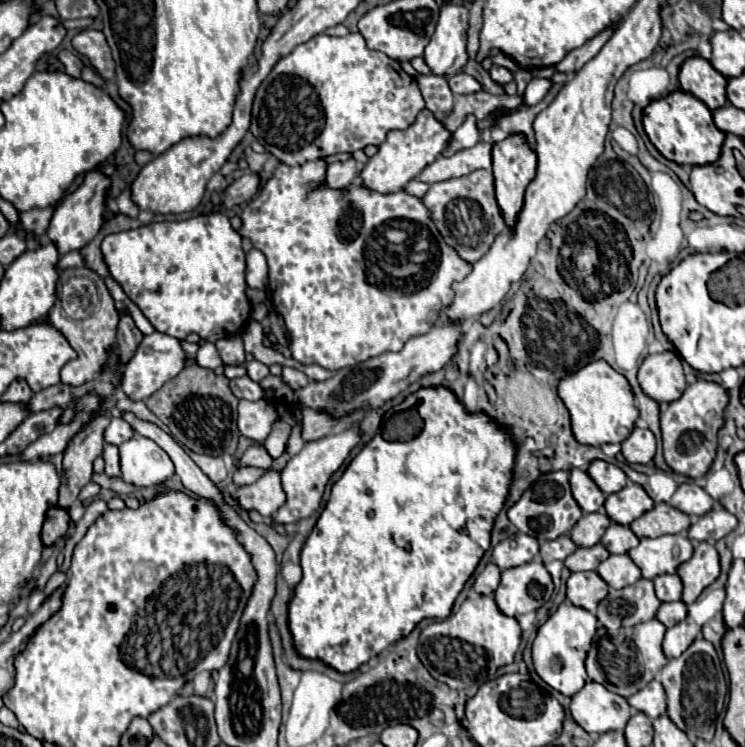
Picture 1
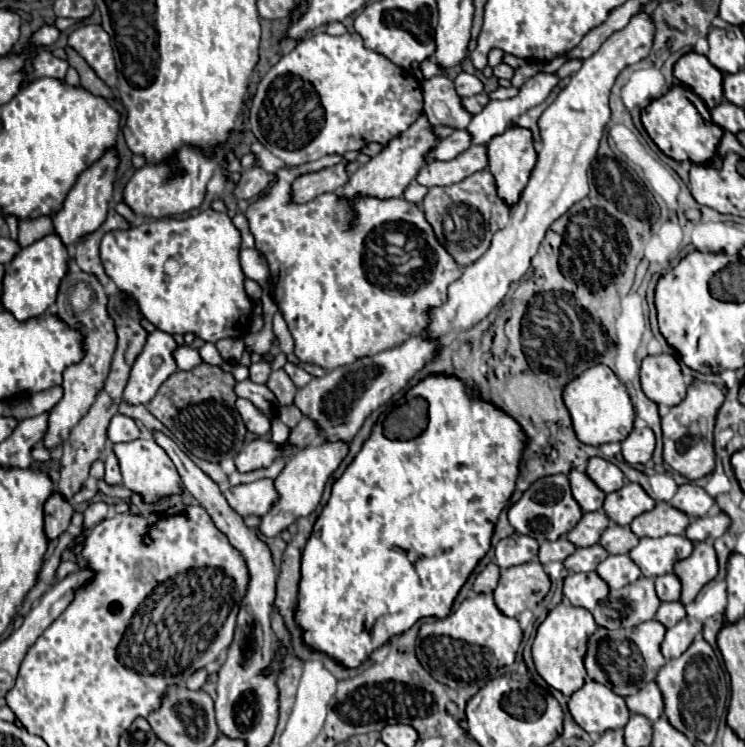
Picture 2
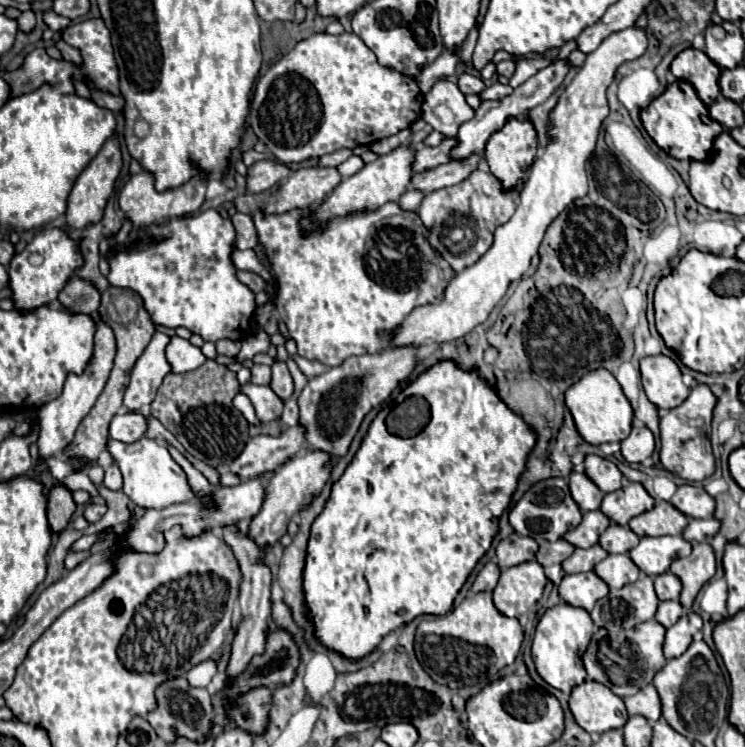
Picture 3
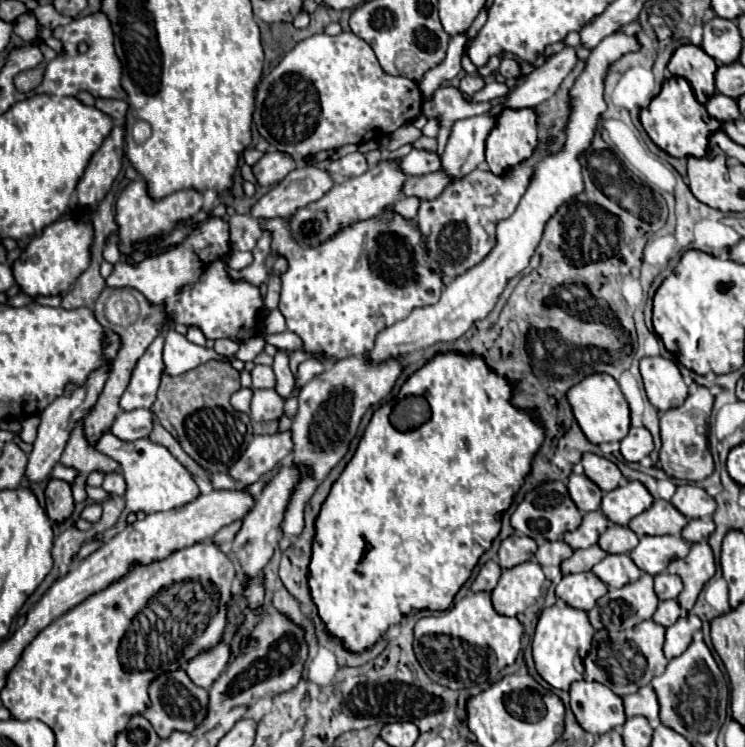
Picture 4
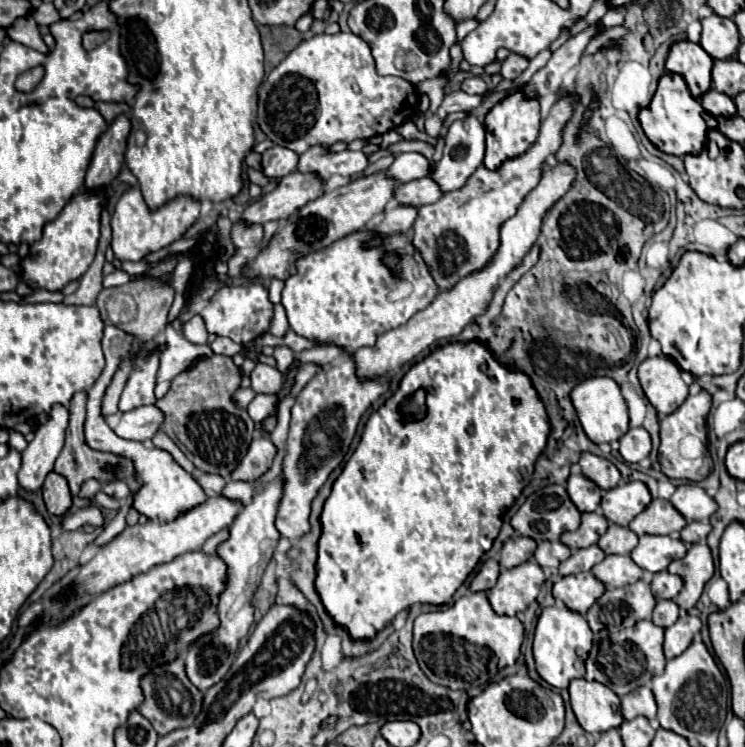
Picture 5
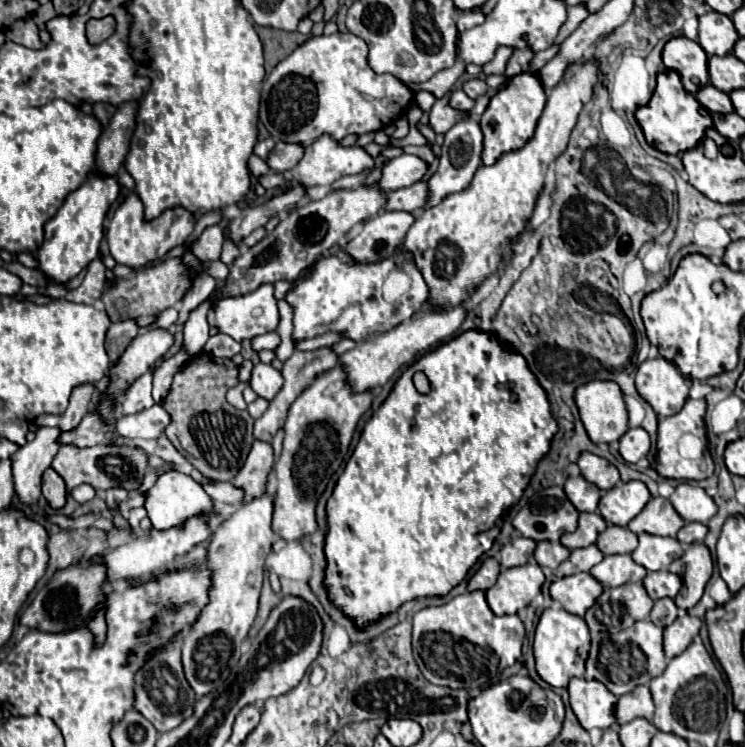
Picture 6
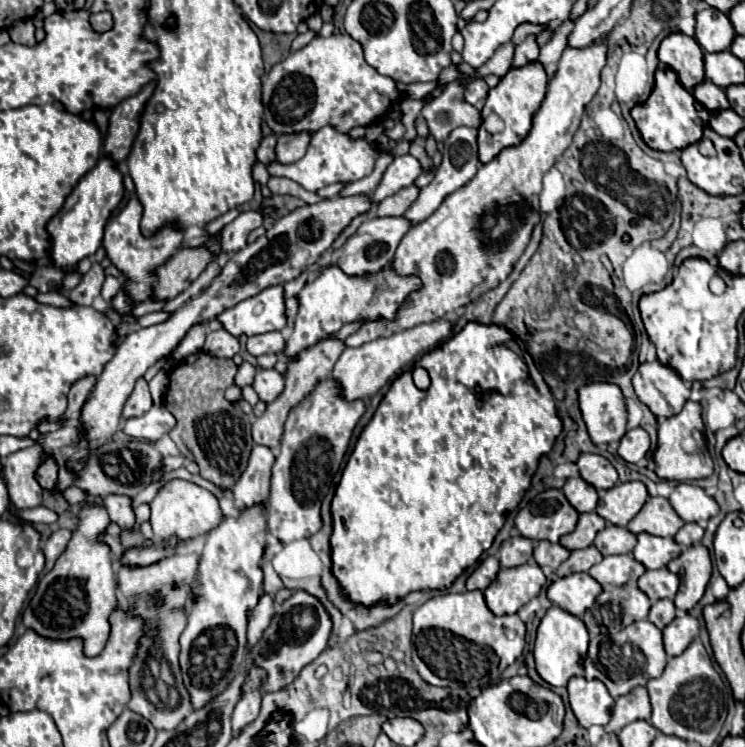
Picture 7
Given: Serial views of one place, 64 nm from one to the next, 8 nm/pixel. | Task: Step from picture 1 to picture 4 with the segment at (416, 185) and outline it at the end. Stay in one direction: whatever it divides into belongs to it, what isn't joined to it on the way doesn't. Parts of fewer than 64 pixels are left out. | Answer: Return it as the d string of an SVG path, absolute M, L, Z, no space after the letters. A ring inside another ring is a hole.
M398 198L398 202L394 204L394 210L398 214L402 214L404 218L416 218L416 212L418 212L418 206L420 206L420 200L418 198Z

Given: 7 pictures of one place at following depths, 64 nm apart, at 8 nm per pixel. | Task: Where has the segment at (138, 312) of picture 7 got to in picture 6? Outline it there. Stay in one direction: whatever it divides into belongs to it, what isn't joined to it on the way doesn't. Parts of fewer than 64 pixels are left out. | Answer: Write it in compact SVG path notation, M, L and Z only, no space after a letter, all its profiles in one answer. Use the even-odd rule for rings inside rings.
M134 320L114 322L106 332L106 354L110 358L110 366L114 366L120 356L126 352L126 346L138 336L138 326Z

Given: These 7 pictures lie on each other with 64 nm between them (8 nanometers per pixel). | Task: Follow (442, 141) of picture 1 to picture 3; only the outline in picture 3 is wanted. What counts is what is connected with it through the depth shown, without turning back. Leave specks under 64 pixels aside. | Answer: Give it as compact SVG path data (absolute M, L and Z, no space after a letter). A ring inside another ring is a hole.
M410 142L394 148L390 154L378 156L374 162L366 164L360 172L356 172L350 178L344 178L336 190L316 208L318 220L328 220L332 216L344 216L356 210L374 210L386 202L398 202L400 196L408 190L410 178L412 178L412 164L414 164L414 150L410 148Z

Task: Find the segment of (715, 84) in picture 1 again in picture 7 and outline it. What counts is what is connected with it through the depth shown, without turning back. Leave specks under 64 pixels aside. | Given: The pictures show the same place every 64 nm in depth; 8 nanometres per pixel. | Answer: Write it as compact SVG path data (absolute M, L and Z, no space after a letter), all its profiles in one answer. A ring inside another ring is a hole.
M670 34L662 40L658 50L660 62L672 68L678 74L680 84L686 90L694 90L694 86L704 82L704 50L698 42L686 34Z

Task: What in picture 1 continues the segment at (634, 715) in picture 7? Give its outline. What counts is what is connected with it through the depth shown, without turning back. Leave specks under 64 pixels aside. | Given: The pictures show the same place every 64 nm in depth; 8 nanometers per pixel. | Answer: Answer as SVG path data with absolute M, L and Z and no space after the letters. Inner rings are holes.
M652 680L638 694L630 696L628 704L634 710L644 712L648 718L654 720L654 718L658 718L660 714L666 712L666 692L664 692L664 686L658 680Z

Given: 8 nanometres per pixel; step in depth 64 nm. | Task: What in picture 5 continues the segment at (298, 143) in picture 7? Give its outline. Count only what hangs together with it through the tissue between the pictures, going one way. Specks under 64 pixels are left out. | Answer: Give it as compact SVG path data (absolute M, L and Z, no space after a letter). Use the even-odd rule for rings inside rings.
M274 146L262 154L262 174L272 180L280 180L298 168L298 154L288 148Z

